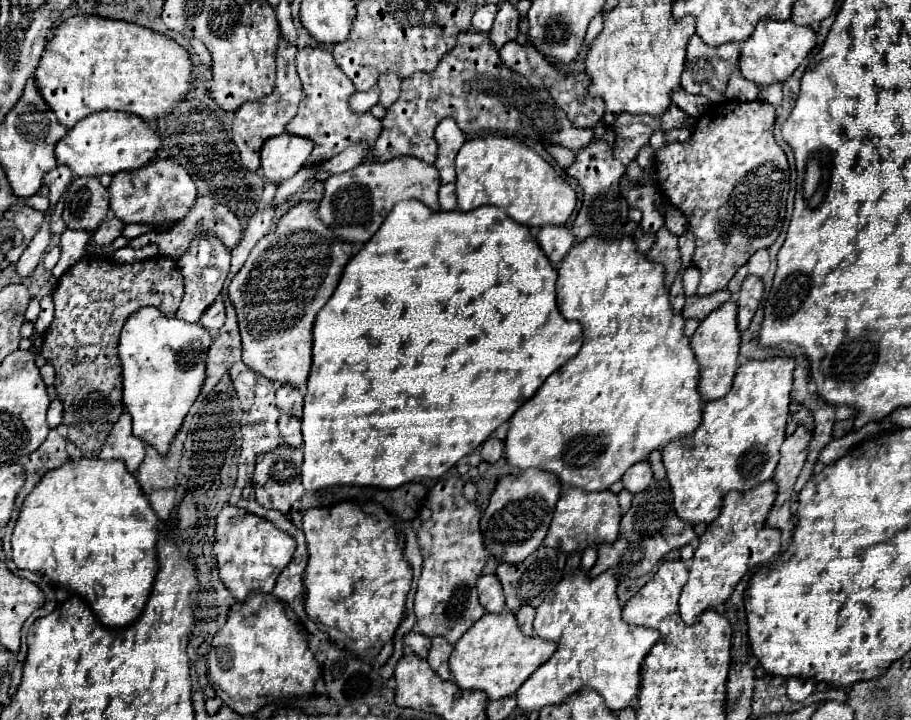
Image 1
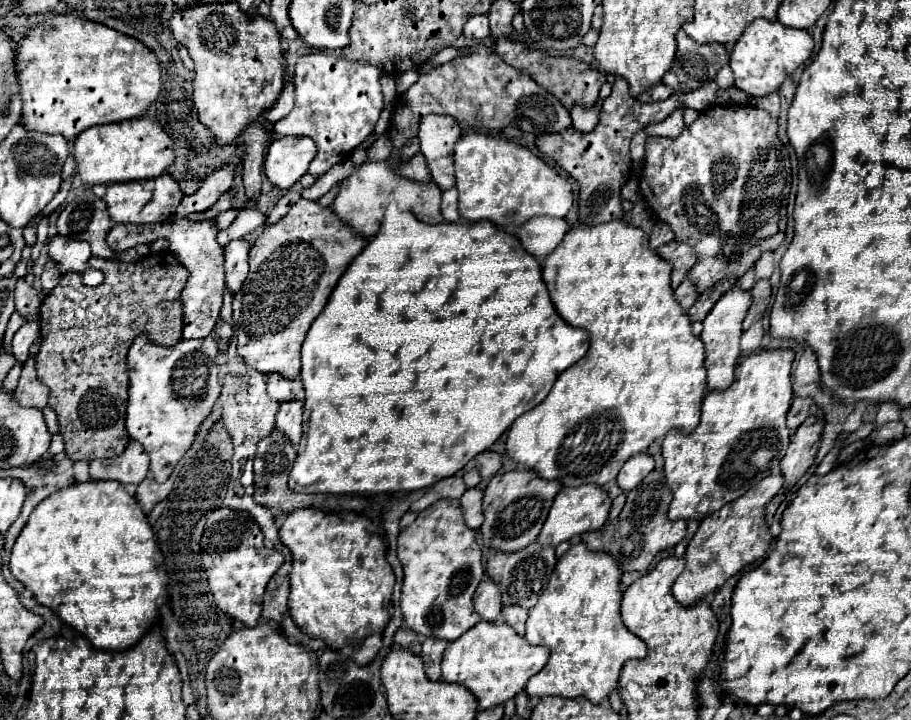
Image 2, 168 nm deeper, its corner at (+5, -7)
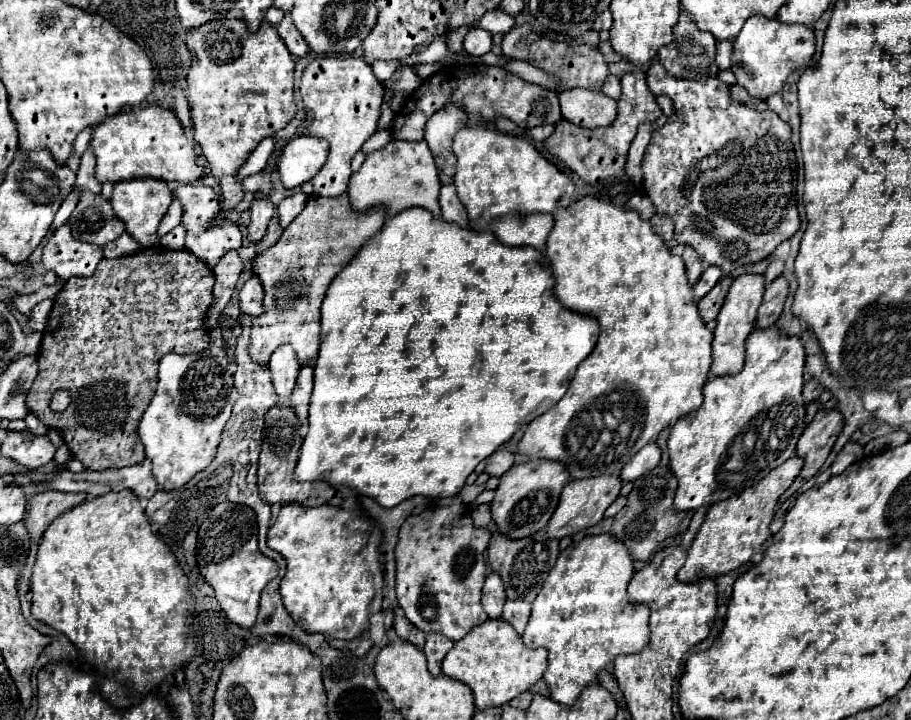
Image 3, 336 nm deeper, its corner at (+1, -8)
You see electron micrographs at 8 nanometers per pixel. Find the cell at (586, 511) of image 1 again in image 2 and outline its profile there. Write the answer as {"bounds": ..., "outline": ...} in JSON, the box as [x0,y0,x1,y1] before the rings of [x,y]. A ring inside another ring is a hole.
{"bounds":[538,487,612,547],"outline":[[[566,487],[566,489],[562,489],[554,499],[548,519],[538,535],[538,543],[542,543],[542,547],[558,547],[562,541],[570,541],[574,535],[598,531],[608,519],[610,505],[612,505],[612,499],[608,497],[608,493],[602,487]]]}

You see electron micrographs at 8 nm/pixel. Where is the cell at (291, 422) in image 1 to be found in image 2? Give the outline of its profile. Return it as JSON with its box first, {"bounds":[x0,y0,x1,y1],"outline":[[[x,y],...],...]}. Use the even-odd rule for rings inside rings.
{"bounds":[276,401,302,445],"outline":[[[286,401],[280,405],[280,411],[276,415],[276,429],[284,433],[292,445],[300,443],[302,437],[302,401]]]}

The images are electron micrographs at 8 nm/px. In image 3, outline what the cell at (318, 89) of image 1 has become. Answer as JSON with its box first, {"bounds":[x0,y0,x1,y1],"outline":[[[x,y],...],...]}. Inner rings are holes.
{"bounds":[300,56,384,196],"outline":[[[322,56],[308,64],[300,80],[300,94],[306,110],[314,114],[312,124],[304,134],[328,140],[330,156],[322,172],[312,180],[316,196],[340,196],[348,188],[350,162],[362,144],[378,130],[380,108],[384,100],[384,86],[372,74],[372,68],[362,58],[334,58]]]}

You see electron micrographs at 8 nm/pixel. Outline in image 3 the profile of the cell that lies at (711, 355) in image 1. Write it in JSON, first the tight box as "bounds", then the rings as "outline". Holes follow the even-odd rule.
{"bounds":[712,274,764,376],"outline":[[[742,274],[738,276],[724,300],[724,306],[718,314],[718,326],[714,330],[714,342],[712,342],[712,376],[726,376],[726,374],[738,374],[744,366],[744,342],[754,328],[756,312],[764,296],[764,274]]]}

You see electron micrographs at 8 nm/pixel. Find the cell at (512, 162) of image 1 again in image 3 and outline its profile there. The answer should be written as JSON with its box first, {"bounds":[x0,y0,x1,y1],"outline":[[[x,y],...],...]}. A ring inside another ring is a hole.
{"bounds":[454,126,574,226],"outline":[[[464,126],[454,136],[454,154],[458,158],[454,186],[474,226],[488,226],[490,220],[510,212],[552,214],[558,206],[572,204],[574,182],[570,176],[560,172],[520,136],[494,132],[484,126]]]}

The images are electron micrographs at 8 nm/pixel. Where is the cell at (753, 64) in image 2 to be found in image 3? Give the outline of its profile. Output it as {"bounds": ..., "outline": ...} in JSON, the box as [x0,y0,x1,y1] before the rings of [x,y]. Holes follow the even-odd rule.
{"bounds":[732,14,814,100],"outline":[[[754,14],[746,20],[744,28],[734,40],[732,72],[736,82],[748,90],[752,98],[766,100],[768,96],[782,90],[788,76],[804,66],[814,56],[814,32],[804,24],[782,24],[762,14]]]}

